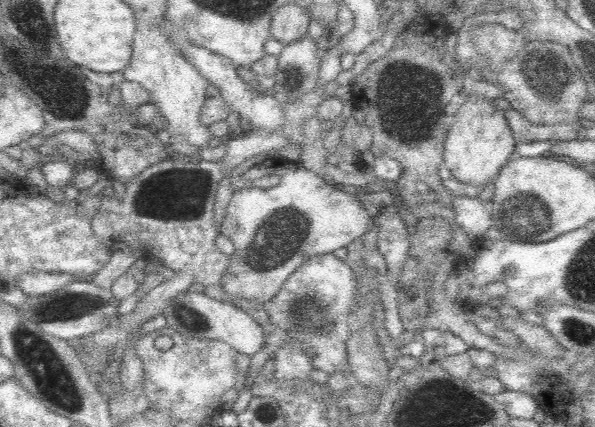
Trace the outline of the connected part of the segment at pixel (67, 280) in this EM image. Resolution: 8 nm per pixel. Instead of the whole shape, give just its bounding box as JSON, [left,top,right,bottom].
[16,273,78,297]

